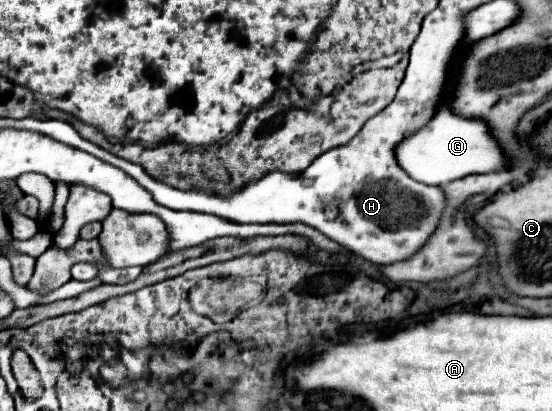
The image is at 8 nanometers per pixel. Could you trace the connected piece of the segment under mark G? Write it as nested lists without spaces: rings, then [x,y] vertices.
[[[439,106],[423,128],[395,146],[395,160],[413,180],[429,186],[441,186],[469,174],[497,172],[505,164],[501,148],[491,140],[487,126],[481,120],[461,120],[447,106]]]

